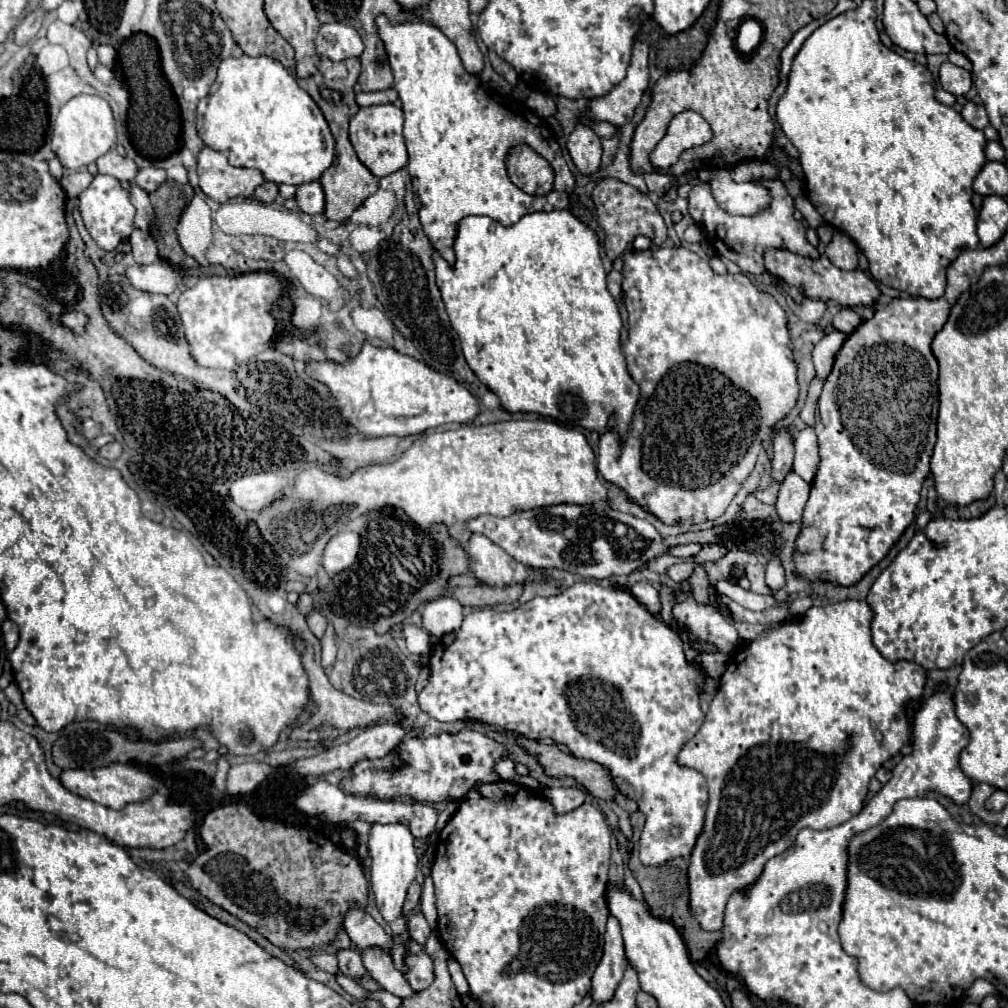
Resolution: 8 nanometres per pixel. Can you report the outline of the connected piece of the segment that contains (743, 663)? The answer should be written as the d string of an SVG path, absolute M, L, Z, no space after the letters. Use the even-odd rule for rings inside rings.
M844 600L828 606L812 606L802 620L786 622L774 628L768 628L762 636L758 636L754 642L750 642L748 648L732 654L728 660L726 672L722 674L720 680L720 690L716 692L716 698L712 700L706 720L698 734L682 748L678 762L684 766L690 766L698 770L706 782L708 782L708 808L706 808L706 818L704 818L704 828L702 834L696 840L696 846L690 854L690 868L688 868L688 886L690 886L690 914L698 920L702 930L720 930L722 920L724 920L724 906L728 902L728 896L734 890L746 888L752 884L764 864L772 858L782 854L786 848L792 846L796 834L802 828L814 828L814 830L826 830L832 826L838 826L852 816L856 816L864 808L864 798L868 794L868 782L874 778L876 770L892 756L900 752L900 748L908 742L910 732L908 732L908 718L904 712L904 706L908 698L916 700L924 692L924 682L926 682L926 670L908 660L898 660L890 662L886 660L880 650L872 642L872 630L870 624L874 620L874 610L866 600Z

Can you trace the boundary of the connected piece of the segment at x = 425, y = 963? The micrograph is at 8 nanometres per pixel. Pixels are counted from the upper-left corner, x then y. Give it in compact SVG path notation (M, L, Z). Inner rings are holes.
M406 952L404 966L406 966L406 980L410 982L410 986L416 992L424 990L432 984L432 980L434 980L434 960L426 952L420 952L420 954Z

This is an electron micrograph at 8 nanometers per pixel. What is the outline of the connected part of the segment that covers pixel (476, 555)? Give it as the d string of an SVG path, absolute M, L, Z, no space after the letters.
M474 534L466 550L472 556L472 576L480 578L484 584L504 586L542 578L532 568L516 562L506 550L502 550L482 534Z

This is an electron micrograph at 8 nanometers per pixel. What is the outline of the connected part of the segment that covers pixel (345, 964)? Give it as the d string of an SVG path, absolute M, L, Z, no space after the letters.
M342 950L338 954L338 962L340 962L340 972L350 976L350 978L362 978L364 976L364 964L358 952L352 950Z

